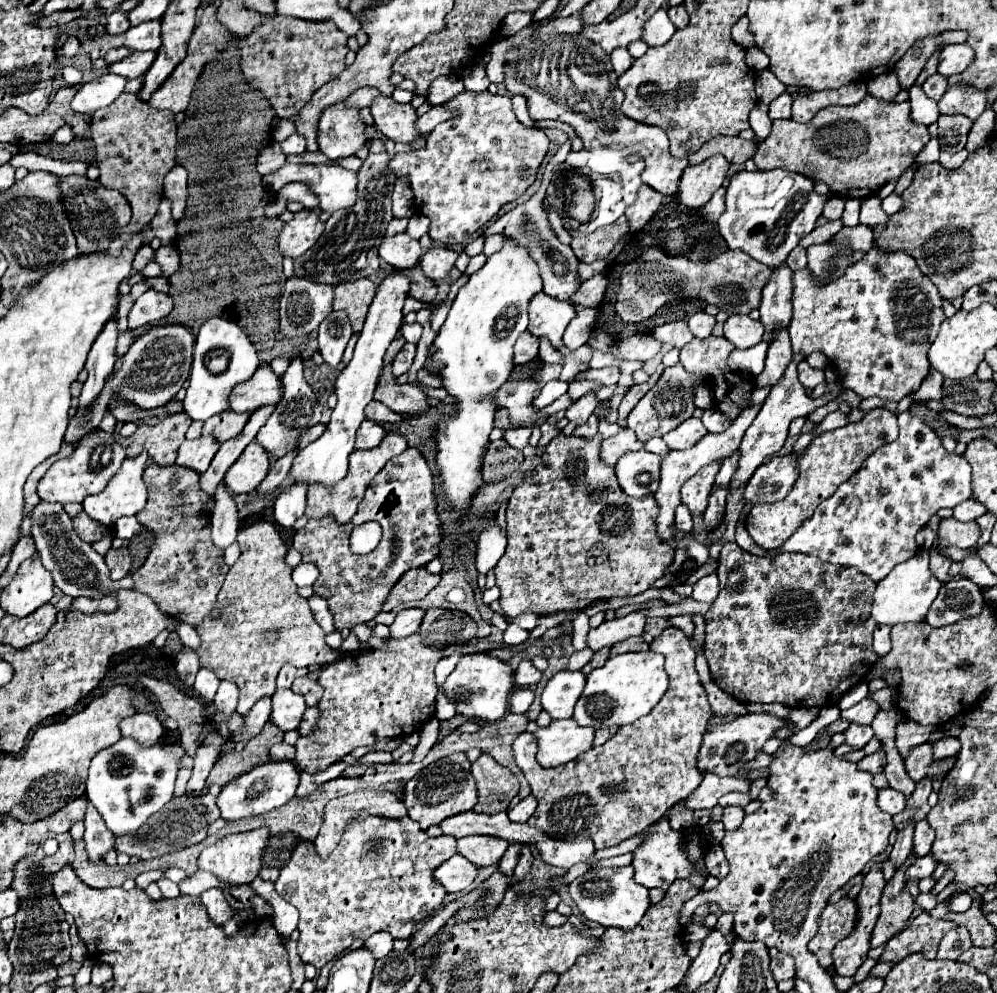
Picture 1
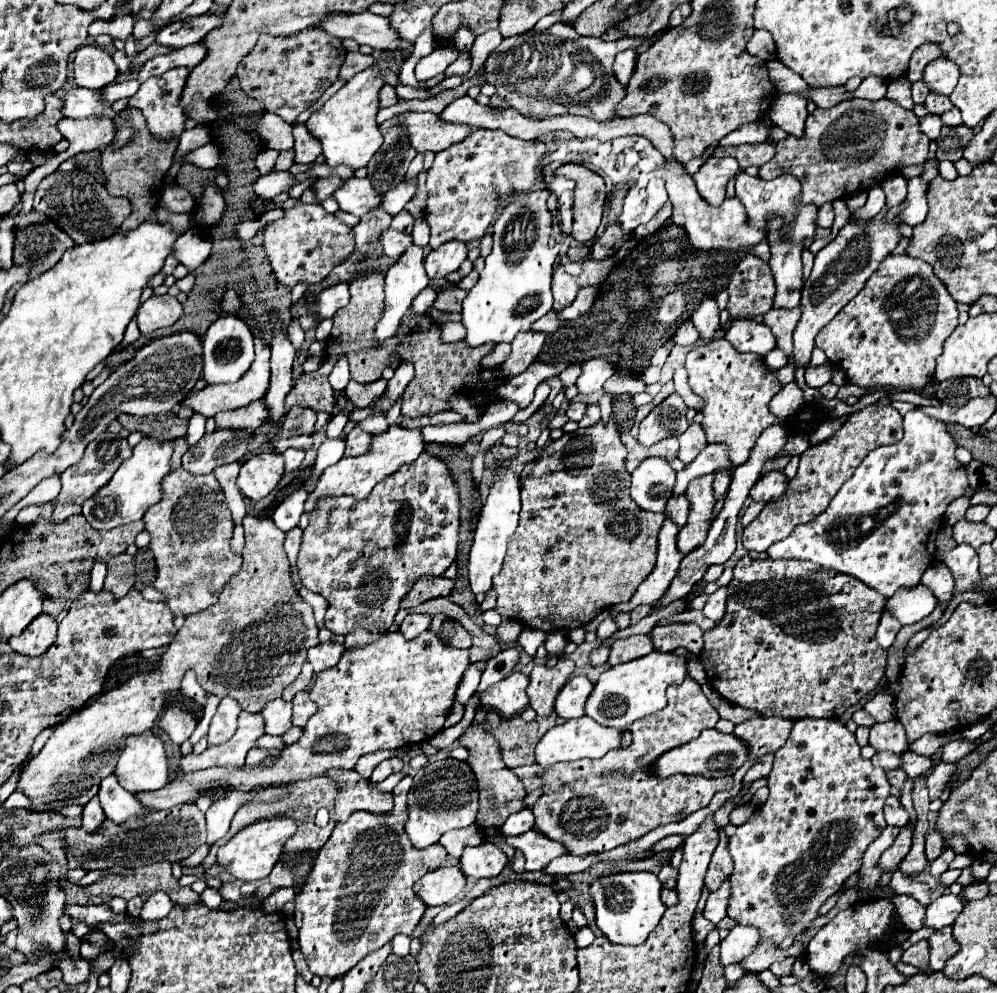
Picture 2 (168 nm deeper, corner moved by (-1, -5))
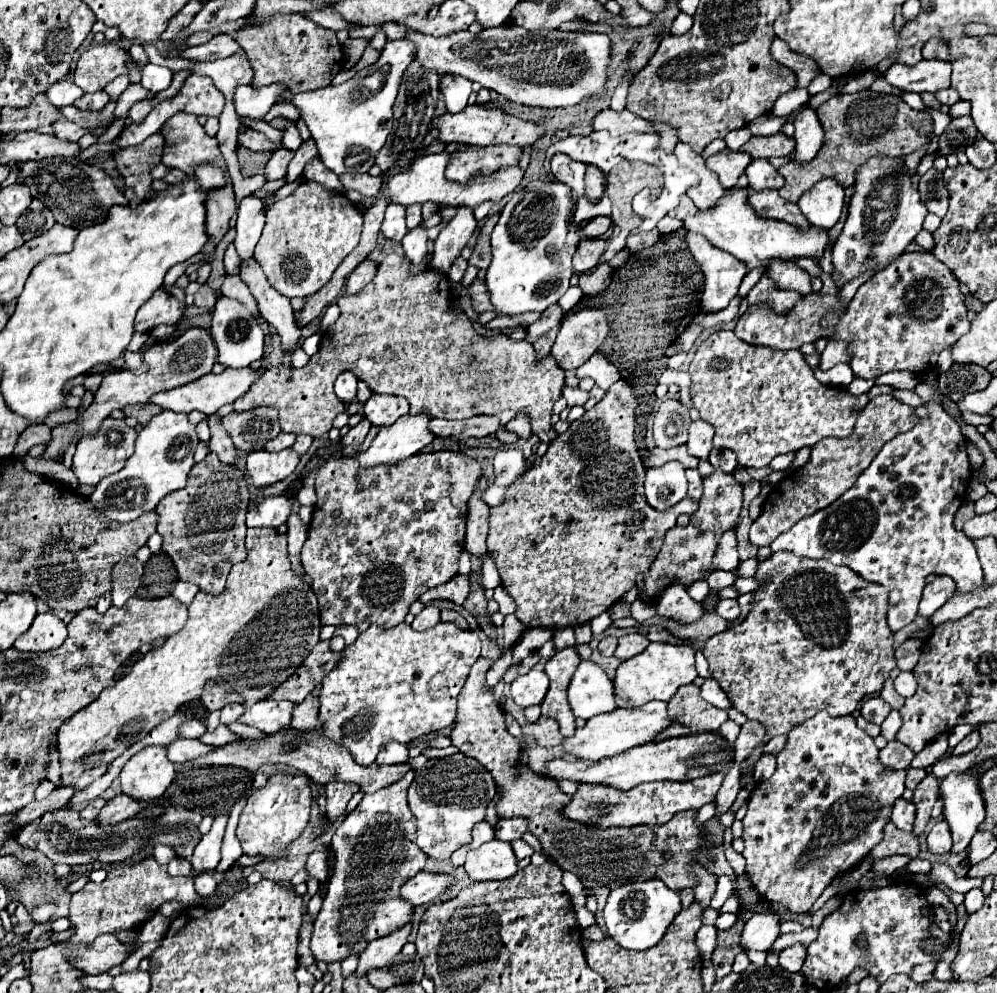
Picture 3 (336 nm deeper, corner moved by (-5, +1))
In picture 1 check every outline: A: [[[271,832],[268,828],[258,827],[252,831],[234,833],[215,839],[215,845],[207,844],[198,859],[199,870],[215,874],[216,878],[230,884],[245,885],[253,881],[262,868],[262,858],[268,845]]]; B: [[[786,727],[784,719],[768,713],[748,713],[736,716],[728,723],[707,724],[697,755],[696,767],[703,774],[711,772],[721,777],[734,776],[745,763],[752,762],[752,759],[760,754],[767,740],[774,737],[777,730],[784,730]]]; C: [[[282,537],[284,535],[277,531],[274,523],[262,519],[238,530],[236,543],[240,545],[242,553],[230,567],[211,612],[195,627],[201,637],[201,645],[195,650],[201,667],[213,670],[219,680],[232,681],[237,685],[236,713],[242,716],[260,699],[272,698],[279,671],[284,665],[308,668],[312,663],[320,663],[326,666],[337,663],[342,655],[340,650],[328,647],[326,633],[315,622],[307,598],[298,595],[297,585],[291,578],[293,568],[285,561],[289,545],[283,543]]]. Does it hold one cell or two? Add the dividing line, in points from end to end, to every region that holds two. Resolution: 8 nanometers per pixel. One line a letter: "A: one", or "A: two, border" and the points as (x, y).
A: one
B: one
C: one

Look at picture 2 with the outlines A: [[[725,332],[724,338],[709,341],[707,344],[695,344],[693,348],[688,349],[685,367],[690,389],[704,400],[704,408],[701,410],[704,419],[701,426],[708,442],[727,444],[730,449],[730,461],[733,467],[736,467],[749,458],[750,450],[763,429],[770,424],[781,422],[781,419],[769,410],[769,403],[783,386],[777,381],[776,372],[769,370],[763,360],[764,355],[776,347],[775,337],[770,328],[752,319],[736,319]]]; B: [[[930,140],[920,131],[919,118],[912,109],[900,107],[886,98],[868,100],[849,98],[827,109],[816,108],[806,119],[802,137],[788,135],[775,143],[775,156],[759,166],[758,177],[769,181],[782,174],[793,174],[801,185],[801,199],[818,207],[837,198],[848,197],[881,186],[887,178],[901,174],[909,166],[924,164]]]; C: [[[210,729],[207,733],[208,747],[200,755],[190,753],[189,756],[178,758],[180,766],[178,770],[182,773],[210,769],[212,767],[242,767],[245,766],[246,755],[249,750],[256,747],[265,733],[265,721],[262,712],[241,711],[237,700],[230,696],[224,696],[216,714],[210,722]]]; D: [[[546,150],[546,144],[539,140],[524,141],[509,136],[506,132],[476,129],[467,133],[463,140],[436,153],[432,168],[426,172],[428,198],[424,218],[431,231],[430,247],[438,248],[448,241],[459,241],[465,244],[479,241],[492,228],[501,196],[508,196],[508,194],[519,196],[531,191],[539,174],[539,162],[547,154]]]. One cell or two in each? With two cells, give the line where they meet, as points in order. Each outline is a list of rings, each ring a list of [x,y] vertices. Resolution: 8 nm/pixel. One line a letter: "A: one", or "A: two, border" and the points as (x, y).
A: two, border (724, 337), (737, 351), (753, 352), (763, 356)
B: one
C: two, border (241, 711), (237, 715), (234, 733), (224, 743), (208, 747)
D: one

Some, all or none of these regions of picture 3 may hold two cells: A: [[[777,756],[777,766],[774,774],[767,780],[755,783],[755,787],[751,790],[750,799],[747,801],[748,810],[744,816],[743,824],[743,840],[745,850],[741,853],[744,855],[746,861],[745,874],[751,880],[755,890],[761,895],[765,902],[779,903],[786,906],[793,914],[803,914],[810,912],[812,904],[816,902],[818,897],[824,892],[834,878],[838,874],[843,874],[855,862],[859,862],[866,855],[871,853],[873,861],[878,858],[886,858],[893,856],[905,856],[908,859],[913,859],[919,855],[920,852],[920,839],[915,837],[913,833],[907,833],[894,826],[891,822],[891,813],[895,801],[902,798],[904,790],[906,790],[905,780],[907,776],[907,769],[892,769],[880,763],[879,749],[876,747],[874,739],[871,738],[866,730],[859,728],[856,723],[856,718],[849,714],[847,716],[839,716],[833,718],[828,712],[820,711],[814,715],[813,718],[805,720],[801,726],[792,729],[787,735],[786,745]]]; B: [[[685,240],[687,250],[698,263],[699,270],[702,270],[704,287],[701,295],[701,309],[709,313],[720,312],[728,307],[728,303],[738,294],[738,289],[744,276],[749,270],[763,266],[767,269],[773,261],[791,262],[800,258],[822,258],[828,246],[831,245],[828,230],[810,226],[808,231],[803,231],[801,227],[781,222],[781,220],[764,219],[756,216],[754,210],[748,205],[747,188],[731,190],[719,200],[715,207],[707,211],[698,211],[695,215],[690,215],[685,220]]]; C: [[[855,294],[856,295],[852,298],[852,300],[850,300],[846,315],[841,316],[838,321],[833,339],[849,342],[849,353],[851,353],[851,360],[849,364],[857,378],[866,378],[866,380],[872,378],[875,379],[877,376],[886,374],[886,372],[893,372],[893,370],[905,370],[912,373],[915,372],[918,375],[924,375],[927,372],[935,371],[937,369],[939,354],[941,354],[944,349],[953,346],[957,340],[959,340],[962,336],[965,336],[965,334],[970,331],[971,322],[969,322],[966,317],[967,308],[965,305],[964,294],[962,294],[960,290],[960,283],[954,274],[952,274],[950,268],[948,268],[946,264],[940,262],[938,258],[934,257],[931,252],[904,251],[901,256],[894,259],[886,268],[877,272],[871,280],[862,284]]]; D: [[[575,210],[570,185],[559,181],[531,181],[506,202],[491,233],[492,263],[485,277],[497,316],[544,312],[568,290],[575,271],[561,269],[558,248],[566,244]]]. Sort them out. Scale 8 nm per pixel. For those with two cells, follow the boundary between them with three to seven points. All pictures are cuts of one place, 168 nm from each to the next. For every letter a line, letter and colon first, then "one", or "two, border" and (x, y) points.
A: two, border (890, 820), (883, 827), (881, 840), (871, 852)
B: two, border (687, 231), (701, 233), (717, 247), (728, 251), (742, 261), (748, 271)
C: one
D: one

